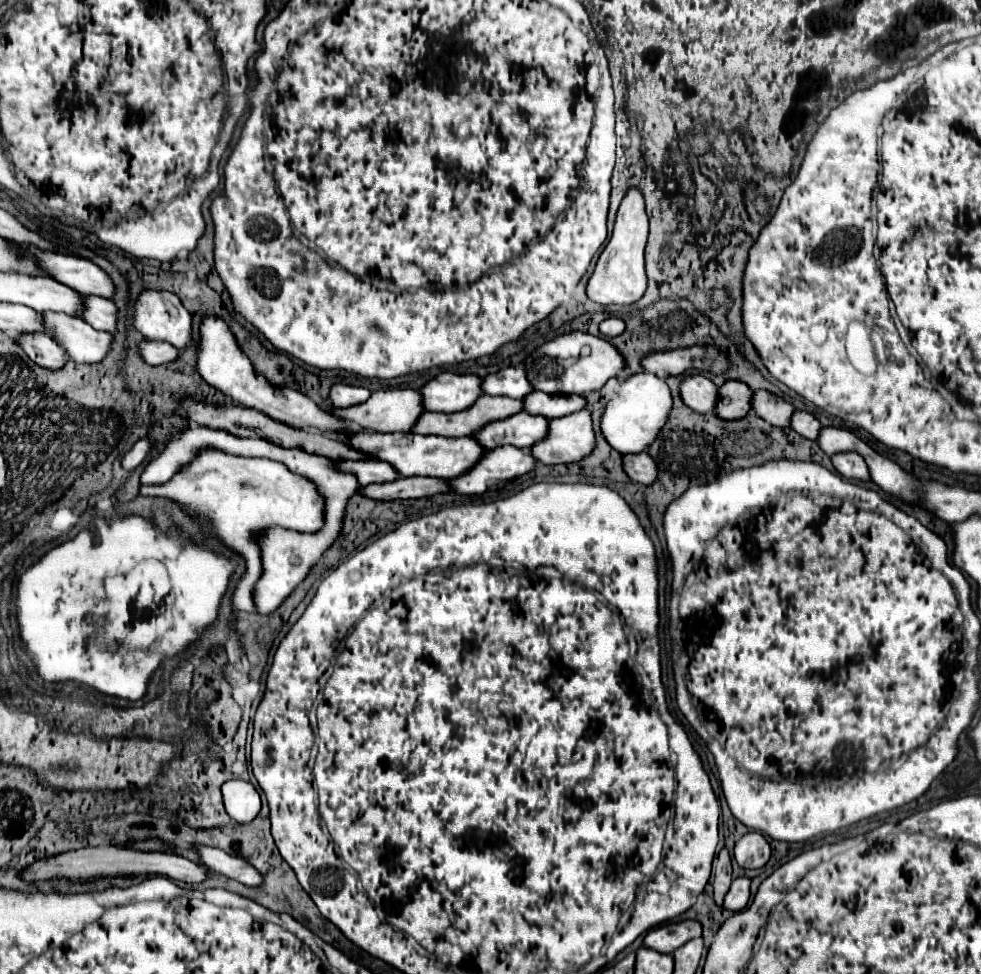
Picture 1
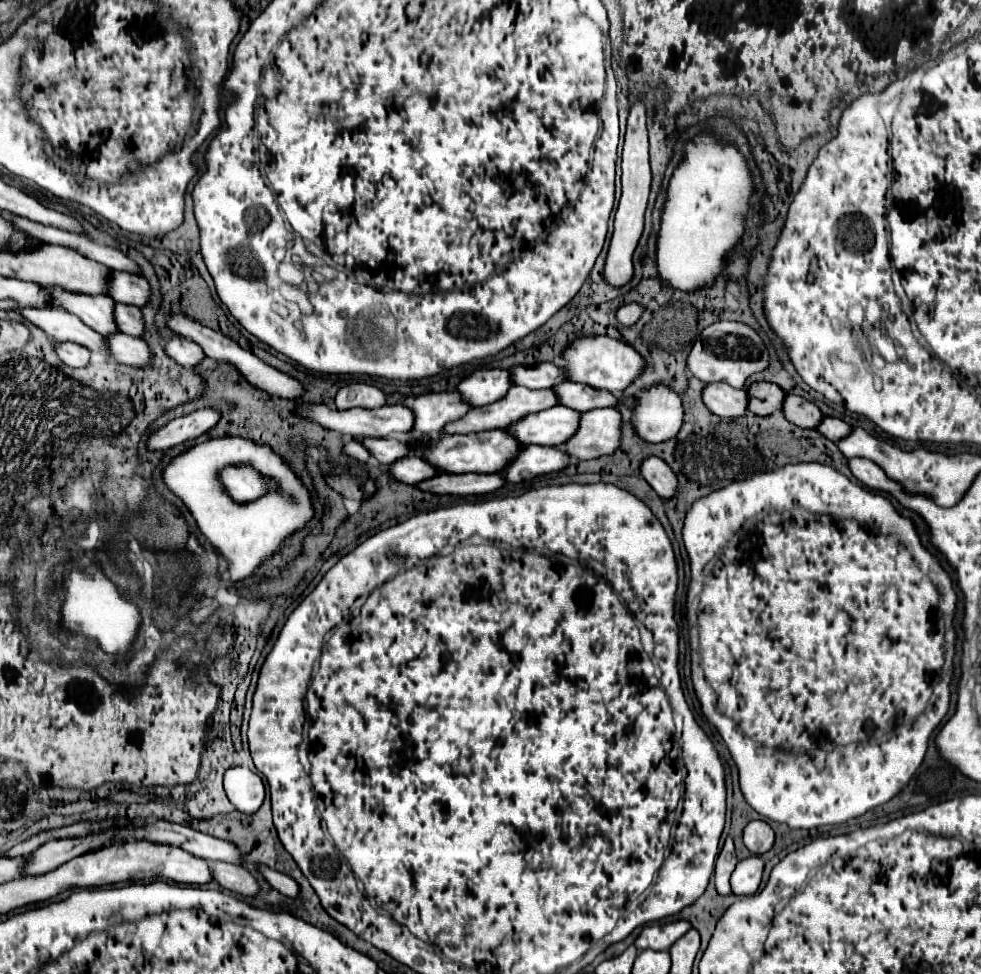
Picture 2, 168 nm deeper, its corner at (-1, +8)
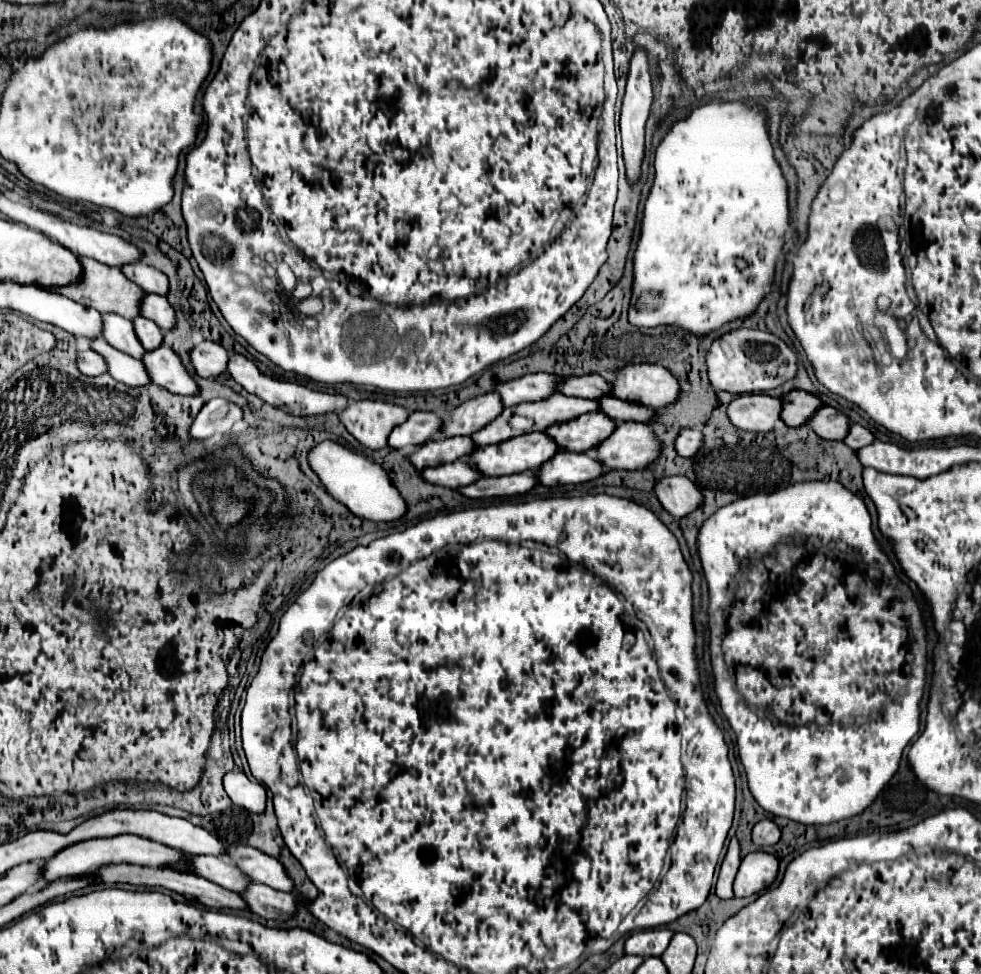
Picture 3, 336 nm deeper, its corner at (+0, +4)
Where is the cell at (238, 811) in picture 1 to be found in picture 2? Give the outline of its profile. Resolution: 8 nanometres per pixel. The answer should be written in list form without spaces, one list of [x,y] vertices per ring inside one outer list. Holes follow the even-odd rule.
[[[247,766],[229,768],[225,772],[225,792],[231,804],[245,814],[257,812],[265,798],[263,780]]]

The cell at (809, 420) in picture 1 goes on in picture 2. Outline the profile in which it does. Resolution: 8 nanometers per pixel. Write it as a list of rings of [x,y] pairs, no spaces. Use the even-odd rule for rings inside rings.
[[[827,416],[827,418],[823,418],[823,424],[817,428],[825,438],[829,438],[829,440],[833,440],[833,442],[839,442],[843,436],[849,436],[851,434],[851,424],[847,424],[847,422],[843,422],[843,420],[839,420],[839,418],[831,418],[831,416]]]

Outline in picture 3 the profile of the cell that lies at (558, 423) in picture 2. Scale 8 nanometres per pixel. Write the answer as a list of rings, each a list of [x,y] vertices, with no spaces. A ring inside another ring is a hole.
[[[588,412],[578,416],[576,420],[568,420],[562,424],[552,424],[546,428],[546,436],[552,438],[558,448],[570,452],[586,452],[592,450],[594,444],[600,444],[614,430],[614,420],[610,420],[604,412]]]

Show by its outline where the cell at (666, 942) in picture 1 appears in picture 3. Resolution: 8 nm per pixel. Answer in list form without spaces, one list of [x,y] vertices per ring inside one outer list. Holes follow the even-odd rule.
[[[656,928],[656,930],[642,930],[634,932],[626,940],[626,954],[638,954],[642,958],[650,956],[662,956],[662,952],[668,948],[674,932],[668,928]]]

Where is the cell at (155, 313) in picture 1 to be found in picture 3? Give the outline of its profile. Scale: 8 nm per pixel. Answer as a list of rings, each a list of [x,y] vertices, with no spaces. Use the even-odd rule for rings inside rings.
[[[230,354],[230,360],[228,360],[228,368],[226,372],[244,388],[248,390],[250,394],[262,398],[264,402],[268,402],[270,406],[276,406],[288,414],[294,414],[294,416],[310,416],[310,414],[324,414],[324,412],[338,412],[346,406],[346,398],[344,396],[332,396],[332,394],[322,394],[322,392],[314,392],[302,384],[294,384],[294,382],[284,382],[284,380],[276,380],[276,378],[270,378],[266,374],[262,374],[258,370],[258,366],[254,362],[250,362],[246,356],[242,354]]]

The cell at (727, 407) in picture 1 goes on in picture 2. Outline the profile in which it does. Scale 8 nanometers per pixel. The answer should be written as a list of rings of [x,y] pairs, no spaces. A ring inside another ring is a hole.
[[[759,382],[749,388],[749,410],[759,416],[771,416],[783,408],[785,390],[771,382]]]

